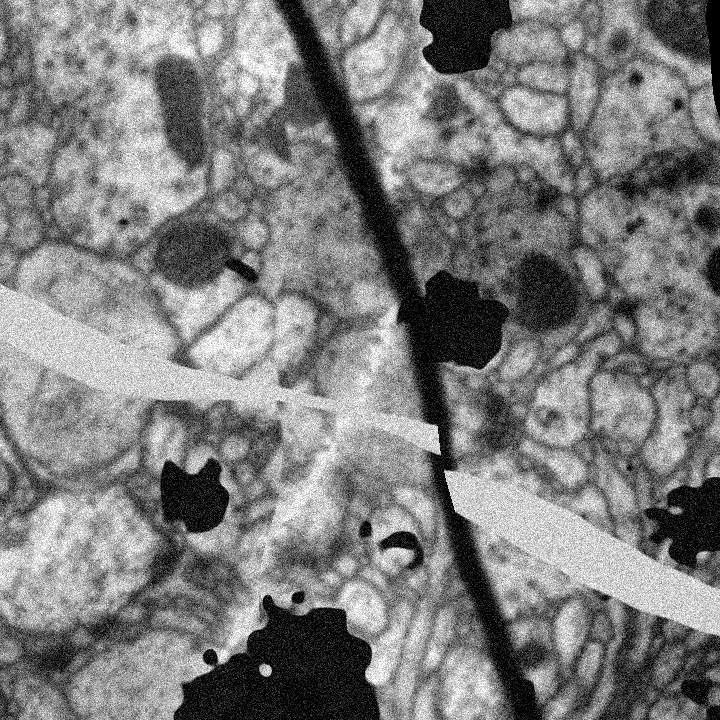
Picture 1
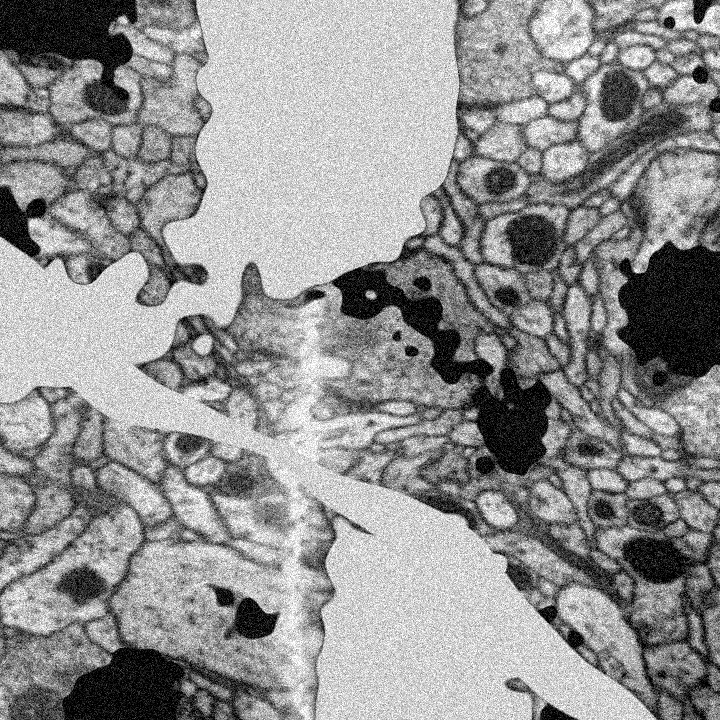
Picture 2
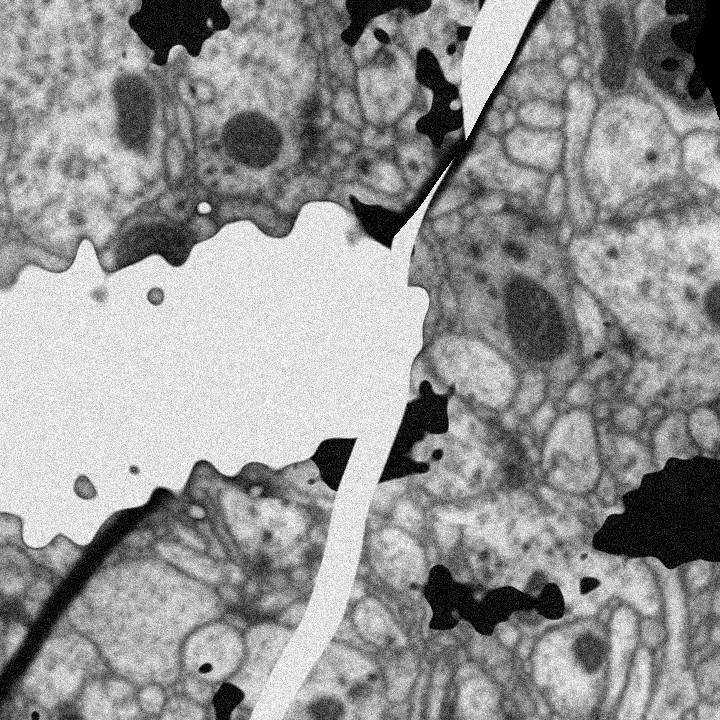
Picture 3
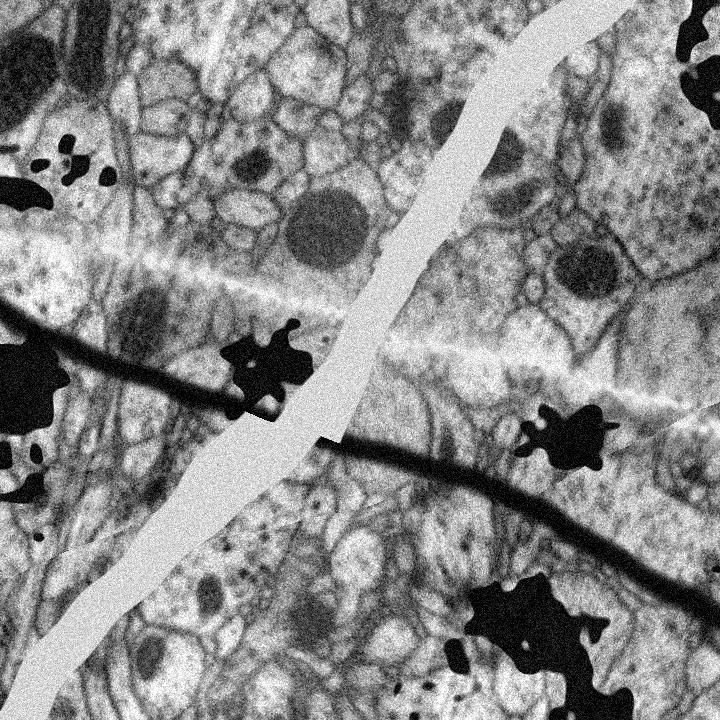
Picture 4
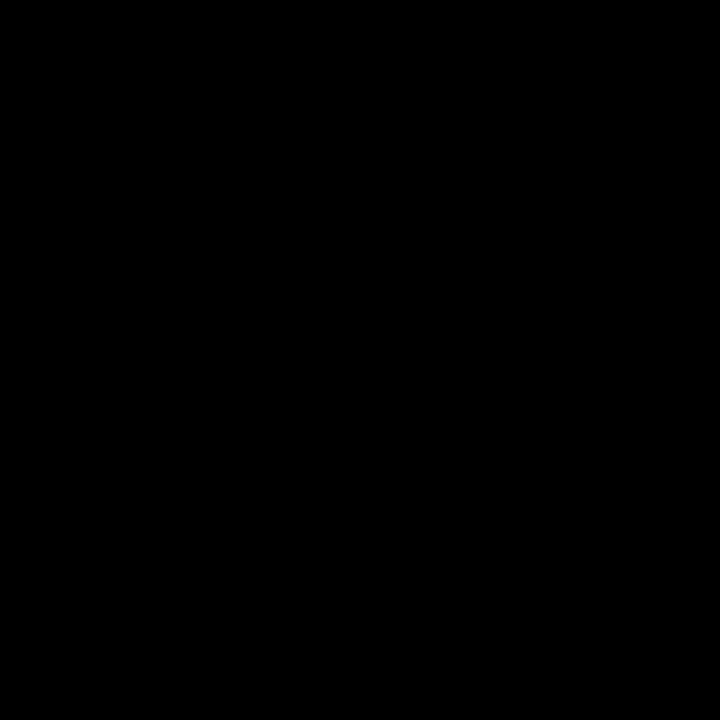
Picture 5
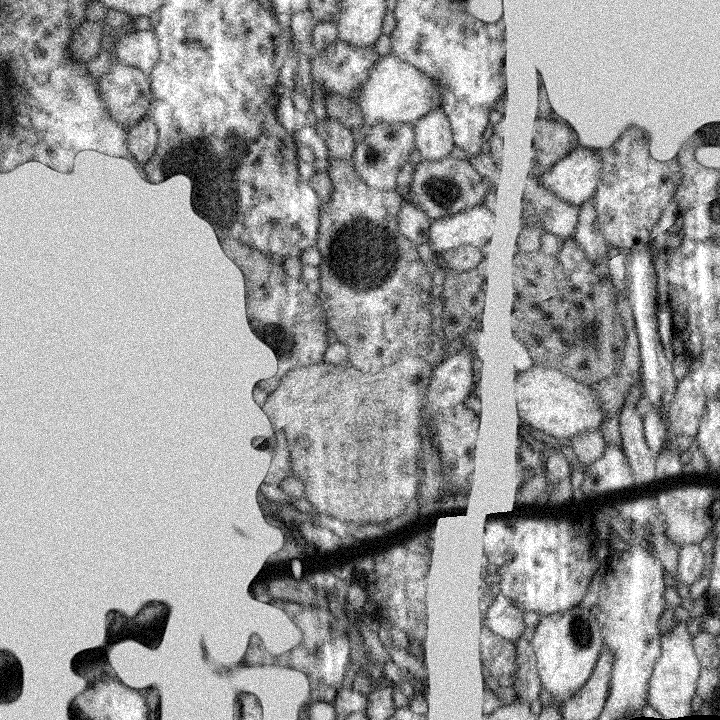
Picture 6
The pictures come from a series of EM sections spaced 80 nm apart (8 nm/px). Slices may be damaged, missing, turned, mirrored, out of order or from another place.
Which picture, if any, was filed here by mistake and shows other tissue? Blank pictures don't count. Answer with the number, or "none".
2

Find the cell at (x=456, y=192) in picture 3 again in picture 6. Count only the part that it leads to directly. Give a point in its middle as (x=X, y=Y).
(x=476, y=226)

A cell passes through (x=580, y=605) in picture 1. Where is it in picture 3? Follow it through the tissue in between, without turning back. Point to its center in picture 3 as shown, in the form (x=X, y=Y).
(x=623, y=626)

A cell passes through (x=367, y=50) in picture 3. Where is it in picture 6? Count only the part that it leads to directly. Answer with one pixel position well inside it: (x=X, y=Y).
(x=363, y=12)

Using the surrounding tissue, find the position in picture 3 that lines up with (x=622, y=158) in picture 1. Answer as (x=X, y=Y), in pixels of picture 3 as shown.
(x=614, y=189)

